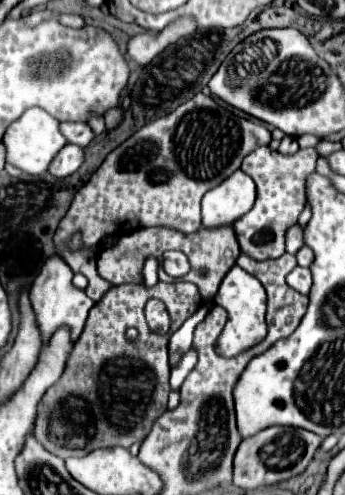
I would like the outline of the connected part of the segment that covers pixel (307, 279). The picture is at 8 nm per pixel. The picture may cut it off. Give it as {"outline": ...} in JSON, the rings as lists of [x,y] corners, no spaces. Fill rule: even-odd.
{"outline":[[[296,266],[288,276],[286,276],[286,282],[298,290],[300,294],[310,294],[310,288],[312,288],[312,274],[310,274],[310,268],[300,268]]]}

